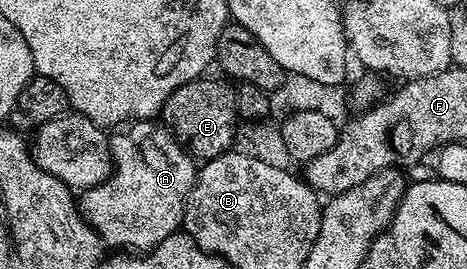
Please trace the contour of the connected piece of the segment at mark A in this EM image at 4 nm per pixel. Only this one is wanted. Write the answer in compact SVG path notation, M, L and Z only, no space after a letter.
M135 119L123 124L115 133L118 134L113 134L113 136L110 137L110 154L114 156L114 169L110 172L110 178L107 179L103 185L96 185L91 189L81 190L80 196L77 198L78 208L82 211L82 218L98 232L98 238L102 240L103 246L110 248L111 245L111 247L114 248L111 250L114 251L149 251L155 249L161 241L168 239L171 235L182 229L182 216L186 210L186 197L192 191L196 180L196 161L195 158L191 157L190 154L182 148L182 145L175 139L174 134L157 120Z

